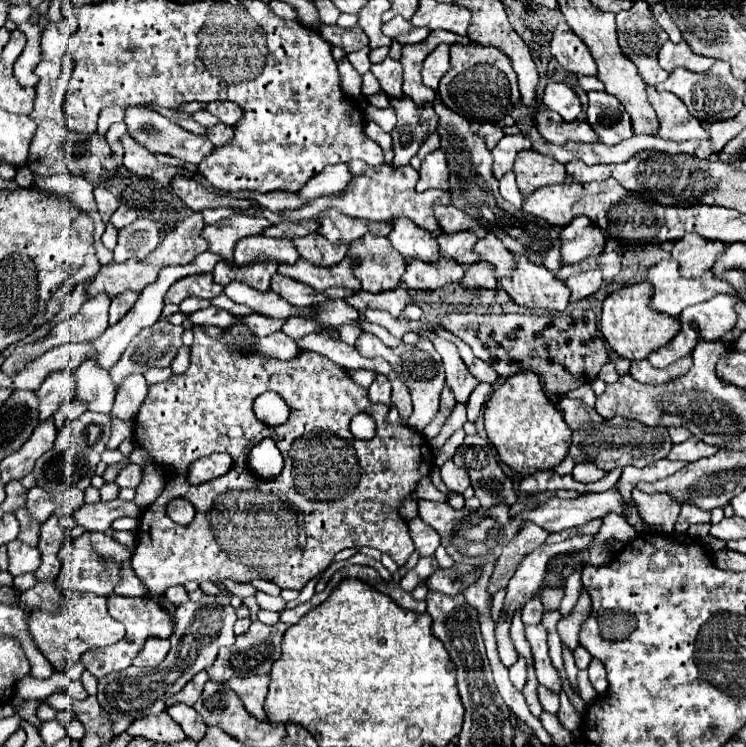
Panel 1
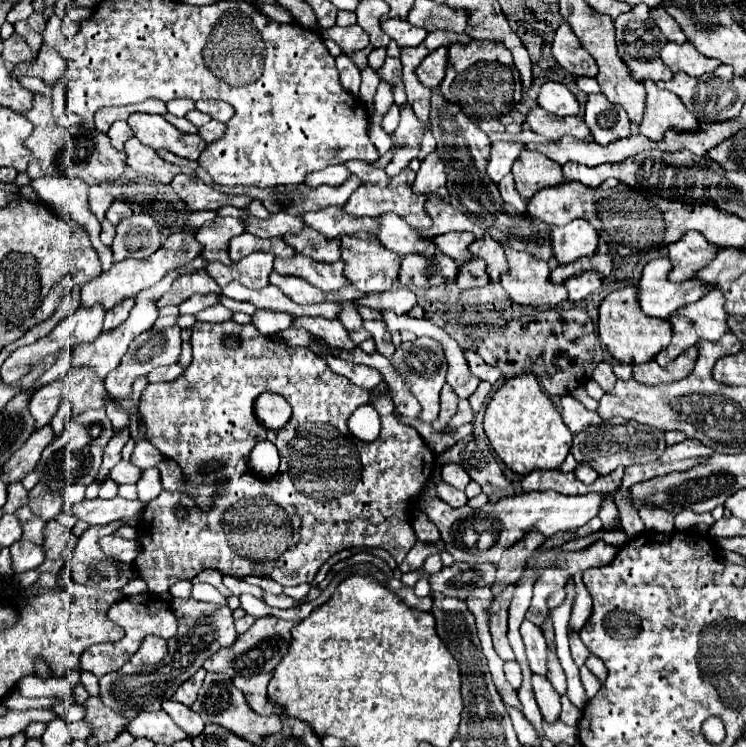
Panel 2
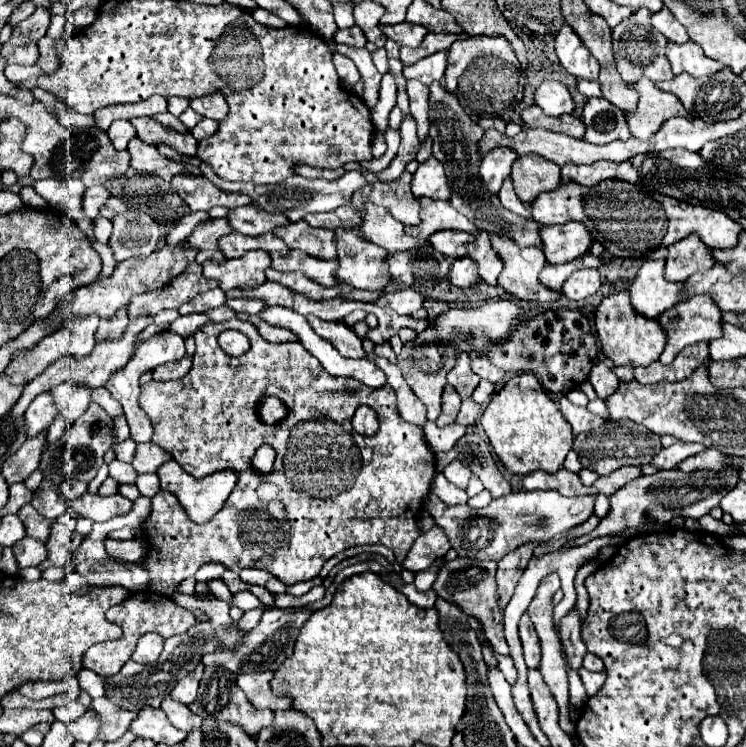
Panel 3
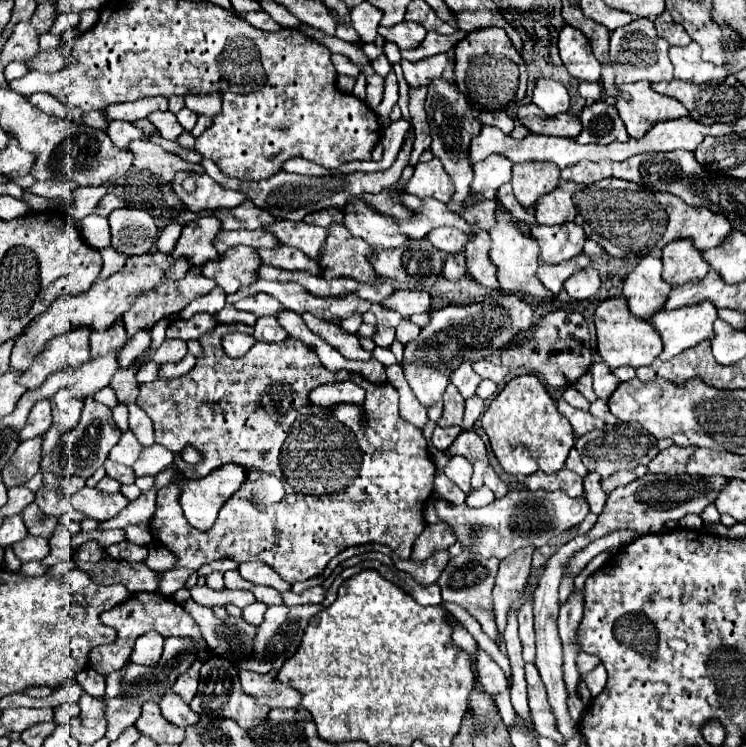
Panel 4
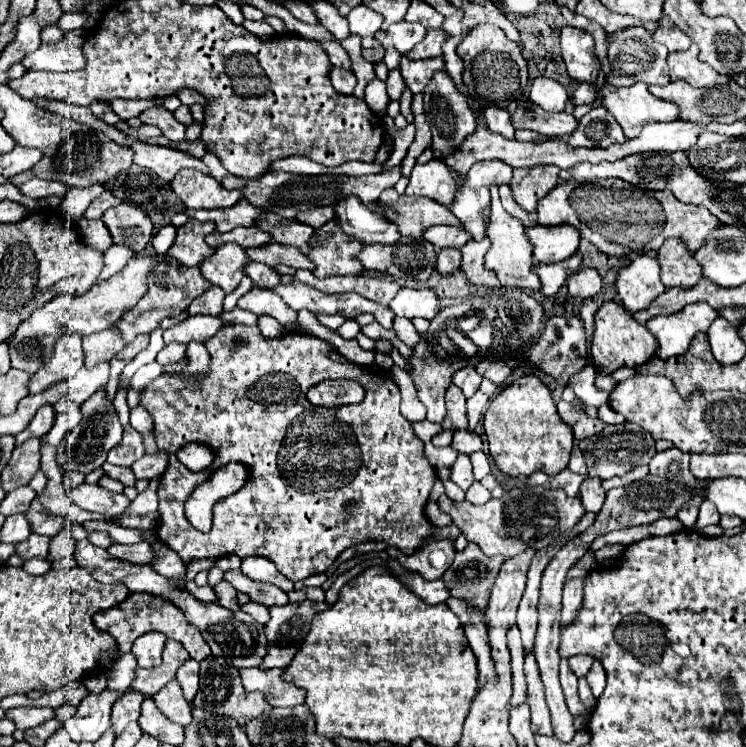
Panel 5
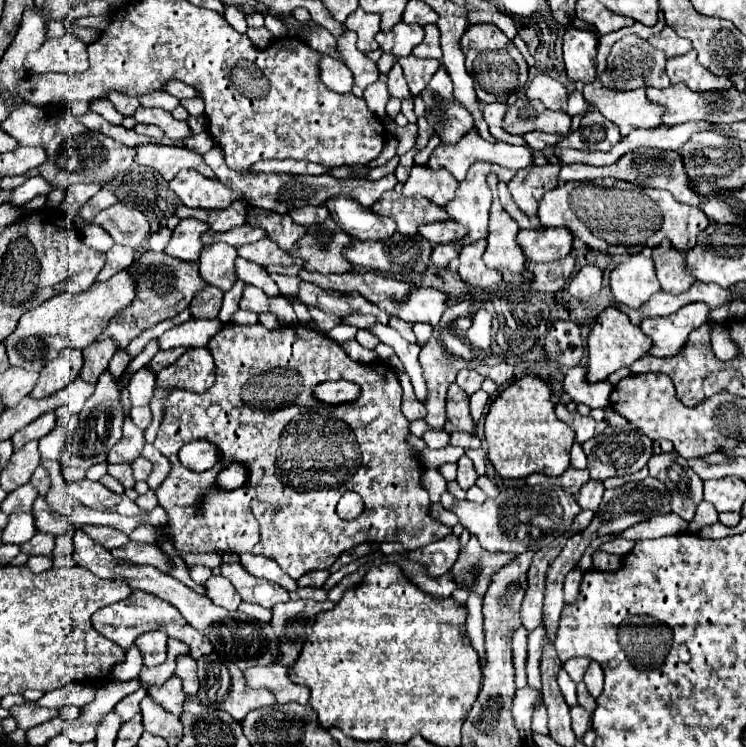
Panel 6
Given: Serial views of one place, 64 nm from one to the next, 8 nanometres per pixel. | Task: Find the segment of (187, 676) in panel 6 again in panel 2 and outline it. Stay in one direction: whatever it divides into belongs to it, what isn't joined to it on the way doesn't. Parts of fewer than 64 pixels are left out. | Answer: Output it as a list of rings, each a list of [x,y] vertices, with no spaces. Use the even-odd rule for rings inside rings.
[[[200,668],[190,680],[186,680],[186,682],[182,682],[182,684],[178,686],[178,690],[174,692],[172,700],[174,700],[174,702],[182,702],[182,704],[186,704],[186,706],[192,706],[194,700],[196,700],[196,696],[198,696],[198,690],[200,690],[200,686],[202,686],[204,676],[206,676],[206,670]]]

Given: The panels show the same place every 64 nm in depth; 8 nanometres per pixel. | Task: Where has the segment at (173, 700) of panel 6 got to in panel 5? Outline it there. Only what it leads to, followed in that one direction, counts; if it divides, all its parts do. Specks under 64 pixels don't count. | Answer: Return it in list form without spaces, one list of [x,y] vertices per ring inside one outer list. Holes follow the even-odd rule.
[[[176,680],[168,682],[160,692],[156,692],[152,696],[152,700],[156,702],[156,706],[170,718],[176,720],[180,726],[188,726],[192,722],[190,716],[190,704],[184,700],[182,688]]]

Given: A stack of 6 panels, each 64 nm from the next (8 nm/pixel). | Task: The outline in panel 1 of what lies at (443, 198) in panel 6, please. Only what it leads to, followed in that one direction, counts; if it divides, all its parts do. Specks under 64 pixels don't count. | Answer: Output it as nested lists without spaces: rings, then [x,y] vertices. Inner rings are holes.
[[[436,150],[428,154],[422,160],[420,168],[420,180],[416,184],[416,192],[426,190],[448,190],[448,168],[446,168],[446,154],[442,150]]]

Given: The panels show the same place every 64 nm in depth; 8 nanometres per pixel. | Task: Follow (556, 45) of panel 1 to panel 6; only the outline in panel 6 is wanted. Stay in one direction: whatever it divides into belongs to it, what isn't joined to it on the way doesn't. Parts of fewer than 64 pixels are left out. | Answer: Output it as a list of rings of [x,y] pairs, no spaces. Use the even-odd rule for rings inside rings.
[[[570,28],[564,34],[564,64],[572,82],[590,84],[596,80],[598,36],[588,30]]]

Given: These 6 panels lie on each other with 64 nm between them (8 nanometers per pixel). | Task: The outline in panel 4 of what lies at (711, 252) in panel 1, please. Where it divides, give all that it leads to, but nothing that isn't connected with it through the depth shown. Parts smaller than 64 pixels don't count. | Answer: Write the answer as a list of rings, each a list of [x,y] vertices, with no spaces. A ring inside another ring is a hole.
[[[674,240],[666,244],[662,250],[662,262],[662,280],[670,286],[698,282],[710,270],[702,260],[700,250],[696,250],[694,244],[690,244],[690,240]]]

